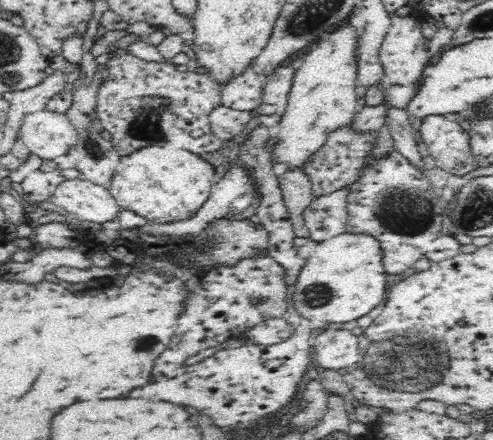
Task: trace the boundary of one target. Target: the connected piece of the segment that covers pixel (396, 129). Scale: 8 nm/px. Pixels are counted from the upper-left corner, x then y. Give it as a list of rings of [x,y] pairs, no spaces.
[[[388,108],[385,124],[394,140],[395,151],[406,157],[412,166],[425,172],[423,158],[418,150],[417,138],[414,132],[417,126],[406,113],[406,109]]]

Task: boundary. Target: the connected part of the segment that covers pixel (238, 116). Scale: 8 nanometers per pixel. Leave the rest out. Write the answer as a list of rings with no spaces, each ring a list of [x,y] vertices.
[[[220,105],[209,114],[211,131],[222,141],[234,139],[252,125],[251,111],[240,111]]]

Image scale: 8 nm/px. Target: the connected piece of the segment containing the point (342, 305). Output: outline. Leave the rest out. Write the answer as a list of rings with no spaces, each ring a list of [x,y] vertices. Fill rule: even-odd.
[[[346,232],[315,244],[315,249],[305,256],[305,264],[299,270],[299,276],[292,294],[294,300],[293,308],[295,308],[302,317],[311,320],[311,322],[318,327],[324,325],[354,326],[354,322],[350,322],[350,320],[356,320],[356,318],[360,318],[360,316],[366,316],[372,308],[376,308],[376,312],[378,312],[379,305],[382,306],[385,300],[386,288],[390,284],[389,278],[390,276],[384,272],[384,266],[382,266],[382,247],[380,247],[380,241],[370,234],[352,234]]]

